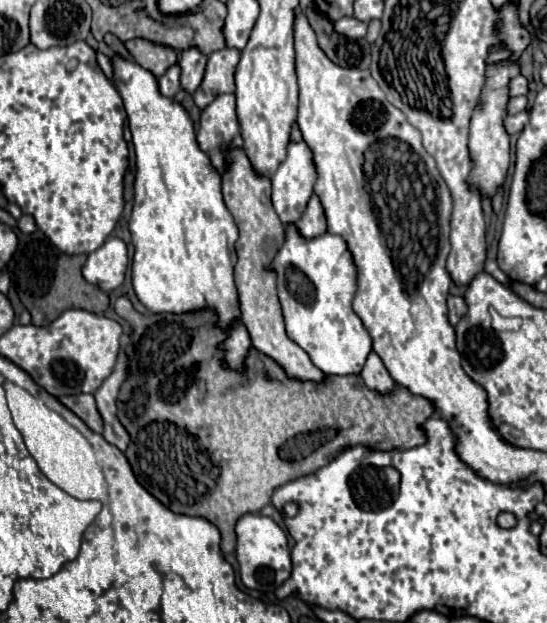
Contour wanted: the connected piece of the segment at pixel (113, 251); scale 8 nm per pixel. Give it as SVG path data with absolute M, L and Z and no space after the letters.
M109 238L101 248L87 256L83 276L89 284L95 284L101 290L109 292L123 284L127 262L129 256L125 242L119 238Z

